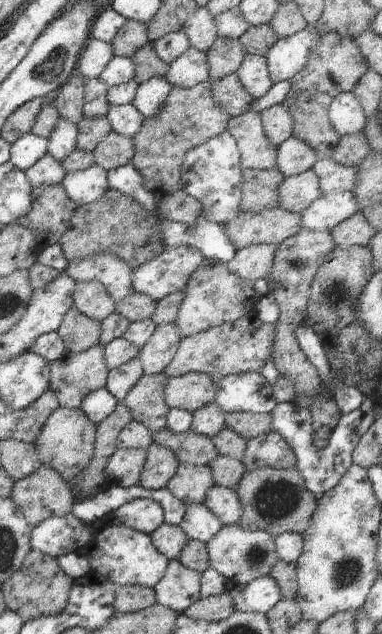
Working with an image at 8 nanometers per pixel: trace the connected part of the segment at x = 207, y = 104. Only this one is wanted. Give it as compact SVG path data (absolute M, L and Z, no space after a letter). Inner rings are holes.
M210 80L192 88L172 86L162 110L155 117L144 118L141 129L132 137L132 166L141 172L145 187L154 195L155 207L166 223L194 226L202 205L185 193L181 165L186 153L226 131L229 117L214 100Z

